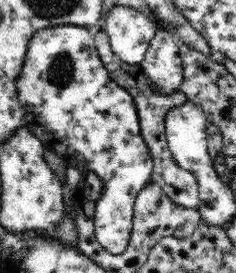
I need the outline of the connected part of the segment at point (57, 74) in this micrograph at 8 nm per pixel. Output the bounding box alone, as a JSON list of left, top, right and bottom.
[16,24,153,255]

